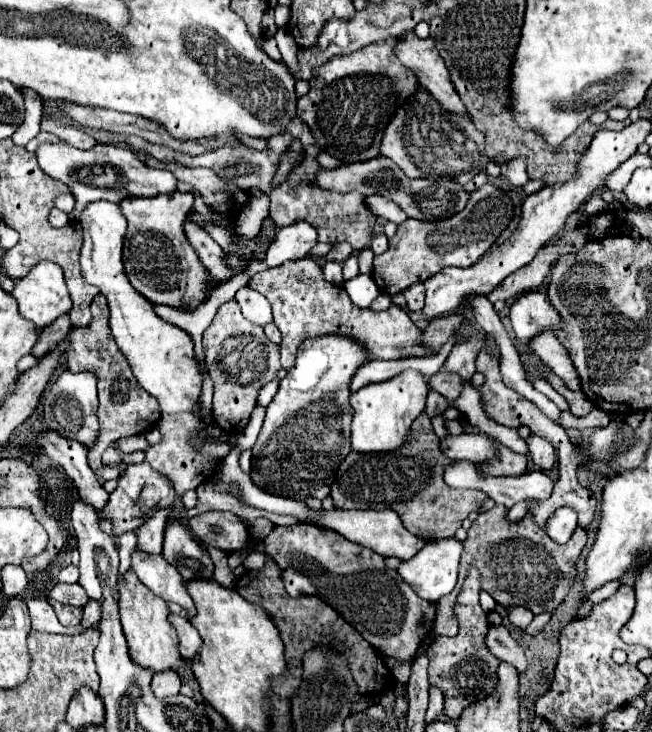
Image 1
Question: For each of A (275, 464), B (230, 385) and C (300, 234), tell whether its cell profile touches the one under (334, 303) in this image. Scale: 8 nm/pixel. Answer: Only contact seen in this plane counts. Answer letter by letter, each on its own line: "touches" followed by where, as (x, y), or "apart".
A: touches (328, 334)
B: touches (280, 357)
C: touches (283, 263)

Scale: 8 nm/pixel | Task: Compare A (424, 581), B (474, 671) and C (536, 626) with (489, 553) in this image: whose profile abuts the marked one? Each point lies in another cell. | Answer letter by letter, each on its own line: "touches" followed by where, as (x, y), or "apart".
A: touches (457, 574)
B: touches (456, 602)
C: touches (542, 613)

